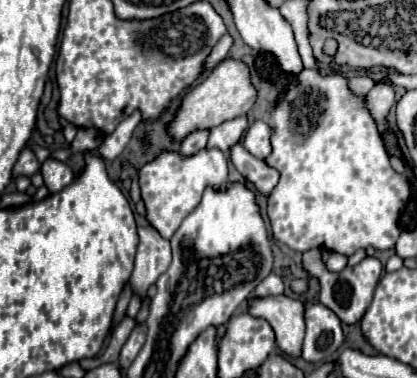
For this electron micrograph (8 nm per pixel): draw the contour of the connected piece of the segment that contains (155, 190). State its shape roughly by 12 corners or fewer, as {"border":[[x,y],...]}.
{"border":[[220,149],[162,153],[140,169],[146,219],[170,239],[206,187],[228,183]]}

